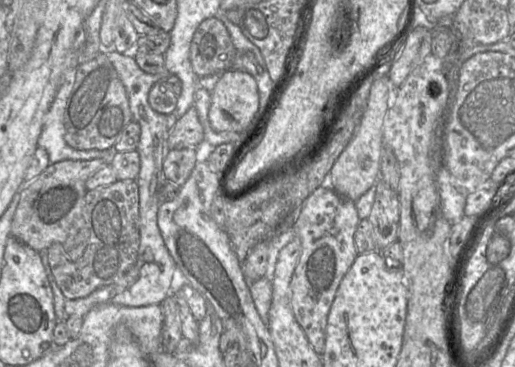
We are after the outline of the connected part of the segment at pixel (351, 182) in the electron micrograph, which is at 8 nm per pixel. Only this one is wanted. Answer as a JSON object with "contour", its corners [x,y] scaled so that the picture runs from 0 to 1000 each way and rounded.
{"contour":[[[753,204],[732,213],[720,234],[711,300],[672,403],[660,420],[639,471],[635,501],[656,529],[691,550],[738,485],[738,444],[744,403],[744,341],[765,253]]]}

